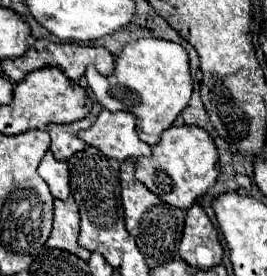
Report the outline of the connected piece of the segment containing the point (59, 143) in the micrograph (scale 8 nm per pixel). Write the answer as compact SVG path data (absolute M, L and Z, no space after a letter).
M85 118L73 124L49 124L47 132L51 136L51 152L57 160L69 160L73 154L85 150L85 142L79 140L75 134L83 128L89 128L91 120Z

